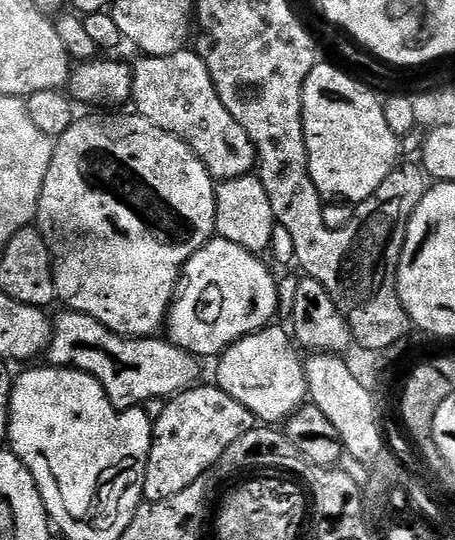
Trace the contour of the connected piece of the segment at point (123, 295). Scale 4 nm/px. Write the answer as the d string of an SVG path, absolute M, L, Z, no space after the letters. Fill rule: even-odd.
M103 111L99 113L100 117L80 116L69 127L69 131L65 131L65 135L57 138L53 159L49 163L49 171L45 175L45 183L41 187L37 228L51 252L51 270L55 280L56 298L60 302L64 301L67 304L64 306L70 312L89 315L93 319L97 319L97 323L109 327L109 331L122 337L153 337L164 328L167 311L175 299L185 263L189 263L191 256L206 241L216 236L215 189L217 182L214 177L209 175L205 163L201 163L201 159L197 159L194 151L180 137L169 131L161 131L161 127L157 127L157 123L149 123L149 119L145 119L139 113L121 112L125 111Z

